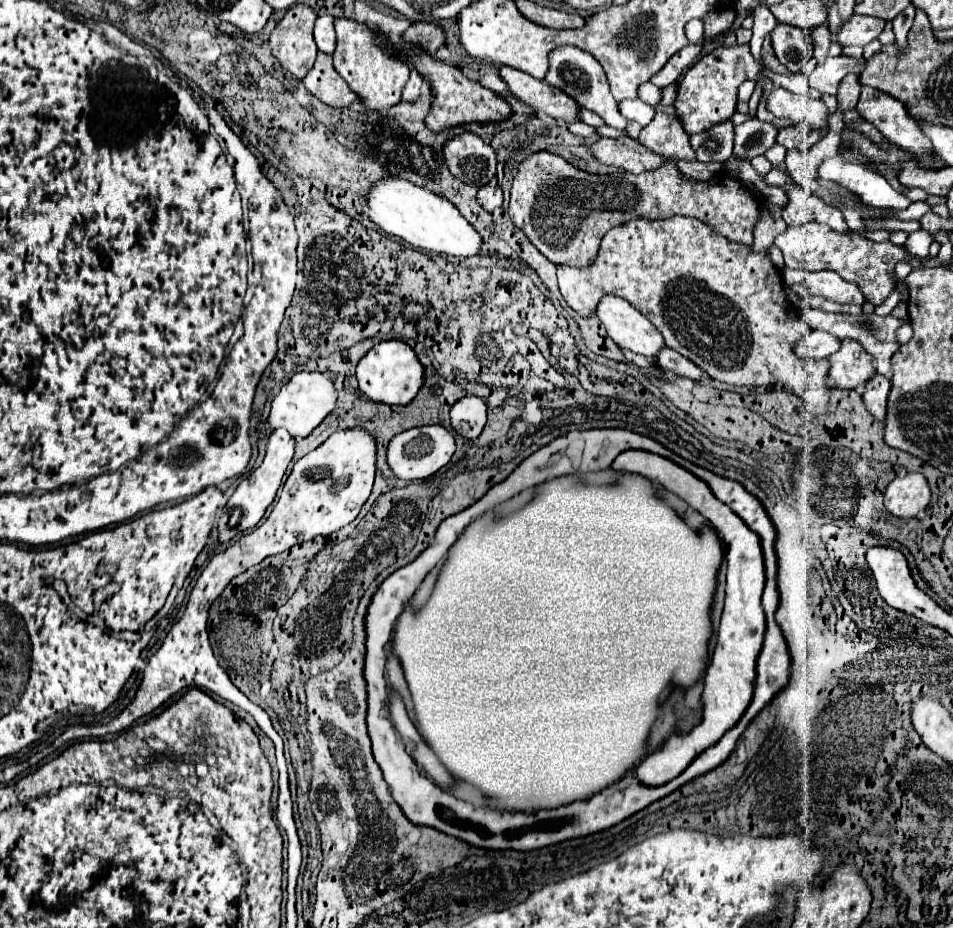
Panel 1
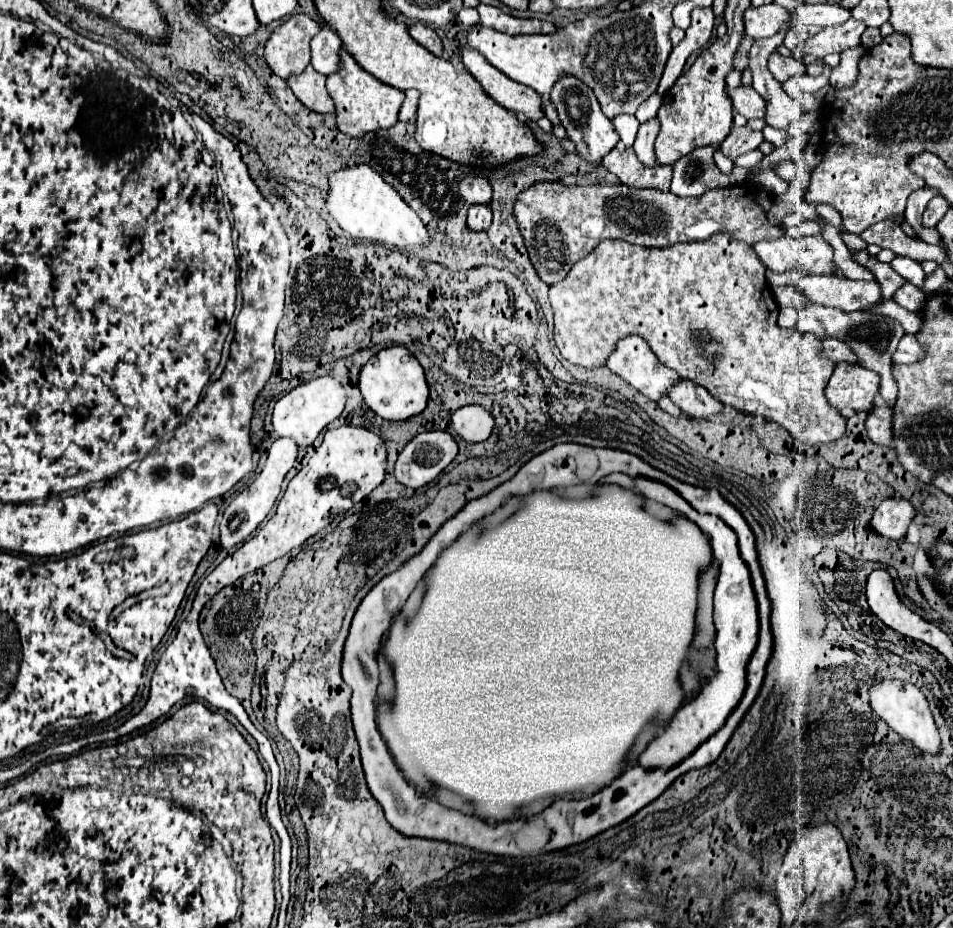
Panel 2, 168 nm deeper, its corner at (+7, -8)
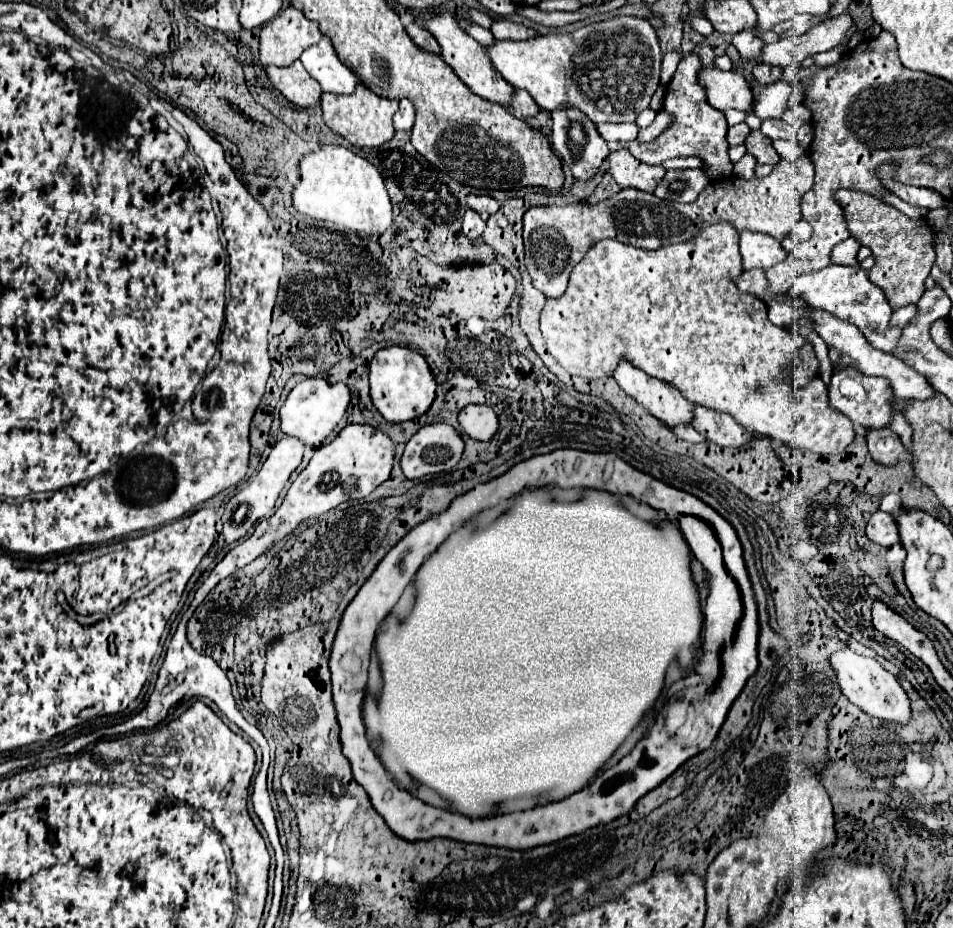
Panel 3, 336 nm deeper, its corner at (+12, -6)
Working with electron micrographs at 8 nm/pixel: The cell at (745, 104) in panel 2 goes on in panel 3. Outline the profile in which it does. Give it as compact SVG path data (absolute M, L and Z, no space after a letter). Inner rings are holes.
M702 67L698 83L706 91L706 99L712 107L724 111L728 107L748 113L752 109L752 91L744 75L736 71L720 71L718 67Z

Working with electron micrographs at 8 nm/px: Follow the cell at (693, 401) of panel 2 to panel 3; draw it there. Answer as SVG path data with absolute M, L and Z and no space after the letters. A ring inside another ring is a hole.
M696 405L694 409L694 421L692 427L696 431L700 431L708 441L718 443L720 447L746 447L754 435L750 431L746 431L740 423L736 423L732 419L732 415L722 413L722 411L714 411L702 405Z

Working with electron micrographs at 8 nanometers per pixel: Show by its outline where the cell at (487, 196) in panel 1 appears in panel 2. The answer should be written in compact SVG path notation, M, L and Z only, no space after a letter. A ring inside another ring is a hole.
M471 205L467 225L473 231L485 231L491 225L491 207L489 205Z

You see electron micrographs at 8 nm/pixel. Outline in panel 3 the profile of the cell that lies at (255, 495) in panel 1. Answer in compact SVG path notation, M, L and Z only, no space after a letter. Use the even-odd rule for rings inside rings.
M284 437L282 441L278 441L274 447L272 447L272 453L268 455L266 463L262 465L262 469L254 475L254 479L250 479L226 505L224 509L224 515L222 515L222 523L224 523L224 539L226 543L234 543L238 539L242 539L250 527L262 519L262 517L268 517L270 511L274 509L274 503L280 495L280 491L284 489L286 481L290 479L292 471L300 465L302 461L302 453L304 453L304 443L300 443L300 439L296 437Z

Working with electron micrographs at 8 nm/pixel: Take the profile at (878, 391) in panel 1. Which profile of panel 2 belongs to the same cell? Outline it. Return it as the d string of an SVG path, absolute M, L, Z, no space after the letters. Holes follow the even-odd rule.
M889 405L873 407L867 413L865 427L867 427L871 441L875 441L879 445L891 445L891 415L893 415L893 411Z

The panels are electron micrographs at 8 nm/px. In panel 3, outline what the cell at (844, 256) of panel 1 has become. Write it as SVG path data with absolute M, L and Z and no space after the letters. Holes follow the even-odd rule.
M740 231L740 255L746 271L754 267L768 269L786 259L786 251L780 241L754 231Z

